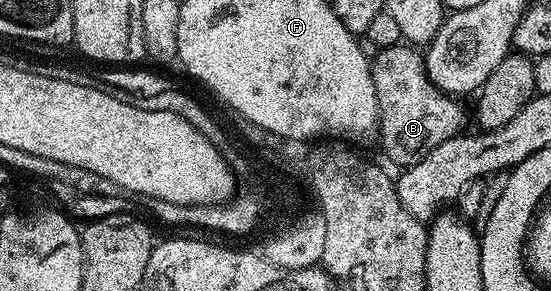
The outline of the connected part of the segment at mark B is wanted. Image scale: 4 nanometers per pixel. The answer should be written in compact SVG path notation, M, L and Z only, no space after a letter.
M408 44L398 46L385 46L375 51L372 63L372 79L374 80L374 92L378 96L378 112L380 124L378 127L378 143L384 149L384 154L392 162L397 162L397 167L413 166L422 156L426 156L442 140L450 140L455 134L461 133L464 126L464 110L459 106L457 99L451 94L444 94L434 83L428 79L428 73L424 67L424 59L421 51Z

